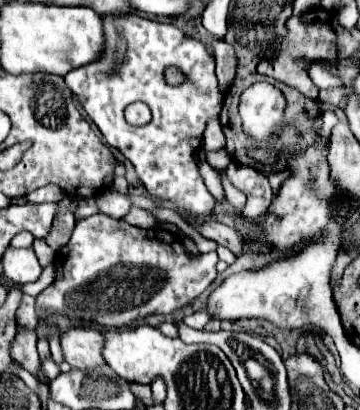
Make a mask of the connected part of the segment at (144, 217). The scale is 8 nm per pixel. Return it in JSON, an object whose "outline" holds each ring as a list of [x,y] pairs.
{"outline":[[[131,208],[131,212],[123,220],[129,222],[131,226],[137,226],[137,228],[155,228],[159,224],[159,220],[153,212],[141,210],[141,208]]]}

